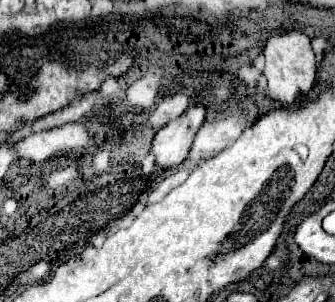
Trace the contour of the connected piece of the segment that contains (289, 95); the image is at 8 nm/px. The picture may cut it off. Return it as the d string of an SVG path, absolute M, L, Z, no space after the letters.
M287 32L271 36L265 44L265 78L269 84L269 96L283 104L291 104L299 94L307 94L315 82L315 54L309 36L303 32Z

